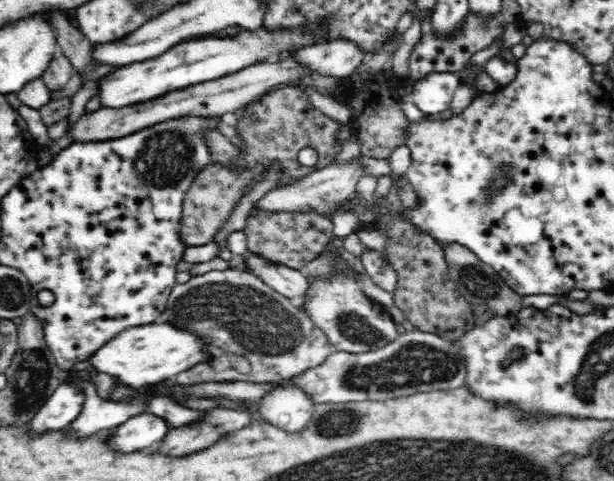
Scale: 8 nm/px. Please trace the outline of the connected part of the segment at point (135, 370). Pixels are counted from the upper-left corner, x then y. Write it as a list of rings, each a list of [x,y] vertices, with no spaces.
[[[159,321],[141,327],[129,327],[125,331],[117,332],[108,342],[95,350],[95,353],[87,358],[87,363],[95,367],[99,373],[117,377],[121,379],[121,383],[133,389],[141,385],[155,384],[185,371],[185,367],[189,367],[189,363],[197,359],[197,347],[193,347],[193,339],[181,333],[183,331],[177,330],[171,324]]]

